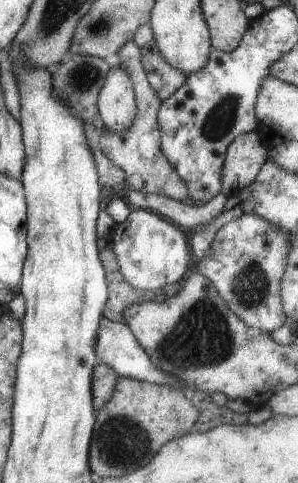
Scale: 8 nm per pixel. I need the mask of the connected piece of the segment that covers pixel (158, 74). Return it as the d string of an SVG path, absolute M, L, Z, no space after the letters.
M154 39L142 46L141 58L142 66L146 70L146 78L161 101L169 98L178 87L183 85L186 78L184 73L167 63L167 60L158 52Z

